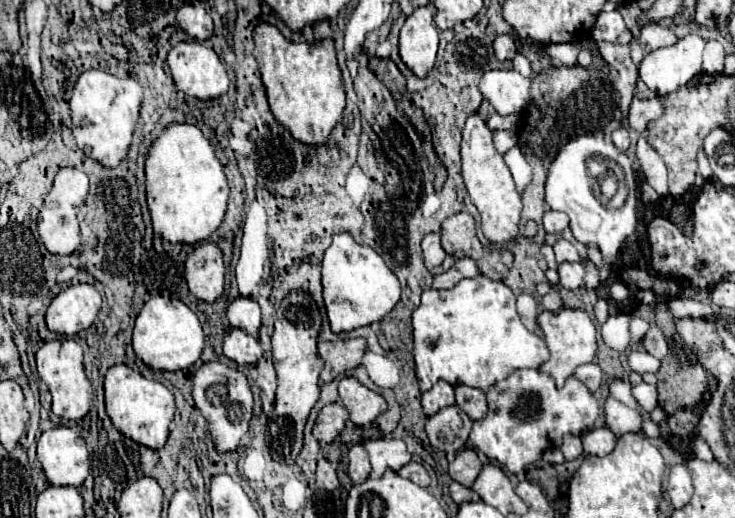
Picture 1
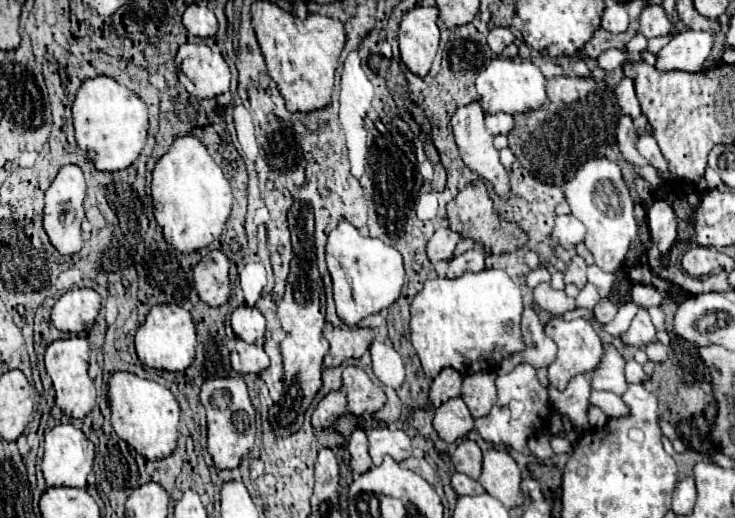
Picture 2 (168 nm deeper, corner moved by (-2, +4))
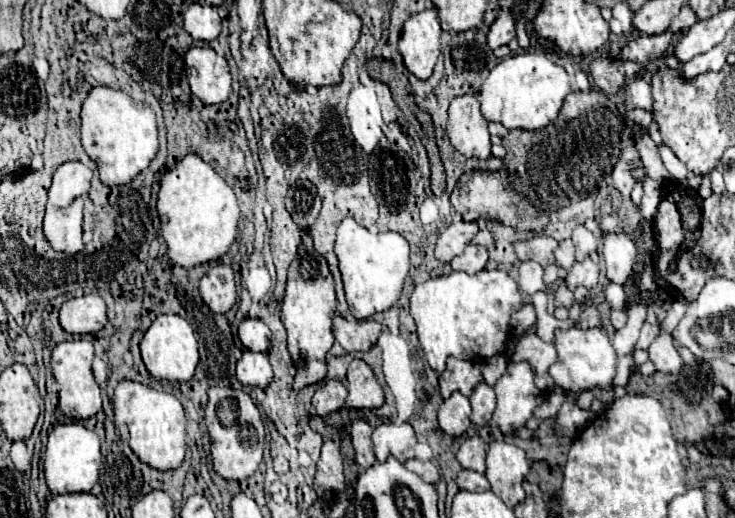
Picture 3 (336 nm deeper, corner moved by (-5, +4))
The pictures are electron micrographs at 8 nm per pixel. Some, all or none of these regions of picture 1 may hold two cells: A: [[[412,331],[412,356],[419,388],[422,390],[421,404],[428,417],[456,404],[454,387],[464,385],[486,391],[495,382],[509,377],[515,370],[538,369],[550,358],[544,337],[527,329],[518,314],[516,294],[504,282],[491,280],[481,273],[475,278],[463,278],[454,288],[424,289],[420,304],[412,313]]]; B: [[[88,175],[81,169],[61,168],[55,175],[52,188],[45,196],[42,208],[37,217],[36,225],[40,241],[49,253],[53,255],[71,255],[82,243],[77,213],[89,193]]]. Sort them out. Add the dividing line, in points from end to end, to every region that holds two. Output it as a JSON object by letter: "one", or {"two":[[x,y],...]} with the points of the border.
{"A":{"two":[[454,386],[448,381],[438,380],[429,389],[422,392]]},"B":"one"}

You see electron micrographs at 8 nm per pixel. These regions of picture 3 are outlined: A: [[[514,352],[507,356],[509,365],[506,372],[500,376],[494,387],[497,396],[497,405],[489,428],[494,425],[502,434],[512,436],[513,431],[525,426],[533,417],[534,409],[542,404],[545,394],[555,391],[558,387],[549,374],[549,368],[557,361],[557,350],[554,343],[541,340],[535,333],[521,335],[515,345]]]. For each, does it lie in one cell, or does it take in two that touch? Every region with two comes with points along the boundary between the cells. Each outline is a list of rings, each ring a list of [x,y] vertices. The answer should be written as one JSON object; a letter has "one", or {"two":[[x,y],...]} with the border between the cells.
{"A":{"two":[[509,362],[525,360],[532,368],[533,382],[544,394]]}}

